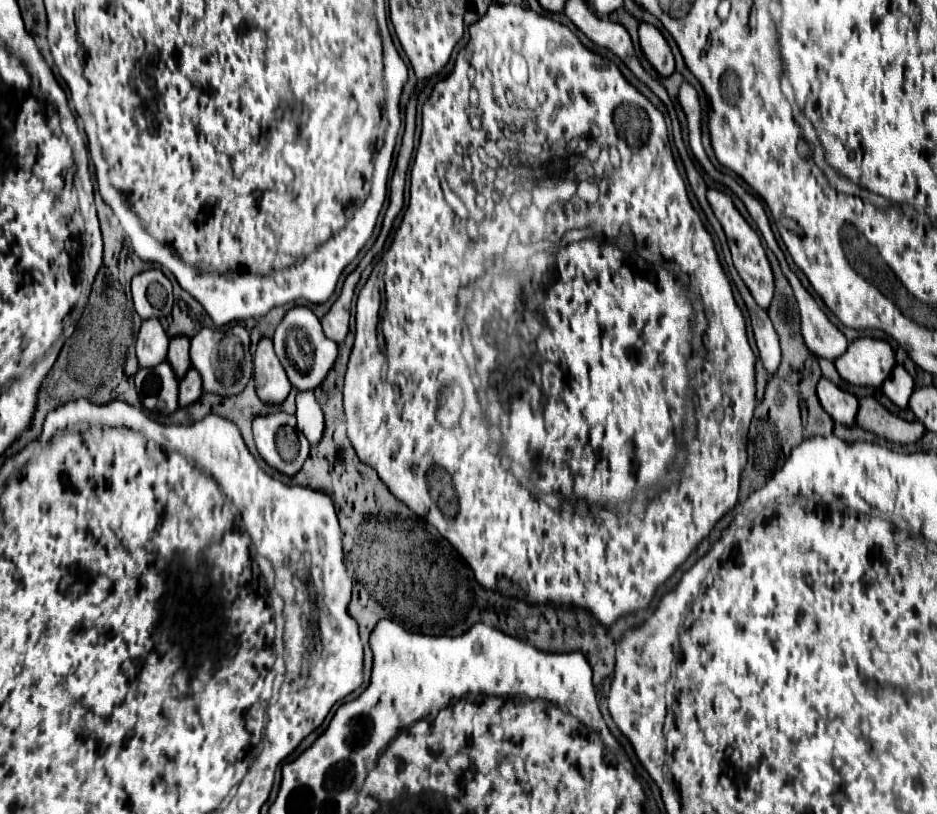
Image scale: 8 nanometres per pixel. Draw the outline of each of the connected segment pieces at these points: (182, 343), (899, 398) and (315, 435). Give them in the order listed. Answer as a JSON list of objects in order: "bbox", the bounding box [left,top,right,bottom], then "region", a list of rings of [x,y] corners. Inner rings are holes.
[{"bbox":[167,337,191,379],"region":[[[173,337],[171,339],[167,361],[173,367],[177,379],[181,379],[183,373],[187,373],[187,369],[191,369],[191,361],[189,361],[189,339],[187,337]]]},{"bbox":[883,365,915,407],"region":[[[897,365],[891,375],[883,383],[883,393],[897,405],[897,407],[907,407],[911,393],[915,389],[913,377],[905,371],[905,367]]]},{"bbox":[295,391,325,445],"region":[[[305,391],[305,393],[297,395],[297,413],[295,415],[297,415],[297,425],[303,431],[303,435],[307,437],[307,441],[311,441],[311,445],[317,445],[319,437],[323,437],[325,417],[313,397],[313,391]]]}]

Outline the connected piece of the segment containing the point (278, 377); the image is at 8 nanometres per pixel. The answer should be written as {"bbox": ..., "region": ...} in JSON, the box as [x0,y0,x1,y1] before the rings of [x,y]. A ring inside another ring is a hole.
{"bbox":[253,339,291,405],"region":[[[271,339],[259,341],[253,363],[255,363],[257,397],[267,405],[281,405],[291,391],[291,383],[287,381],[285,369],[275,357]]]}

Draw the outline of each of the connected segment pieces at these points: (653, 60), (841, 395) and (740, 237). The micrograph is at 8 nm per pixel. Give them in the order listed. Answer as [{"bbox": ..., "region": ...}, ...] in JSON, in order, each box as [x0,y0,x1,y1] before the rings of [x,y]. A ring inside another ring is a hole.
[{"bbox":[639,23,675,75],"region":[[[641,23],[639,41],[641,41],[641,49],[643,49],[645,57],[661,75],[671,75],[675,71],[675,59],[673,59],[669,41],[655,25]]]},{"bbox":[817,379,859,427],"region":[[[821,379],[817,385],[817,397],[823,405],[823,409],[831,415],[835,423],[841,423],[845,427],[855,425],[855,413],[859,411],[859,399],[843,389],[839,389],[829,379]]]},{"bbox":[707,189,775,309],"region":[[[709,189],[707,191],[707,199],[709,199],[709,203],[711,203],[711,207],[713,207],[715,215],[717,215],[717,219],[721,221],[721,225],[725,229],[727,243],[729,243],[729,249],[731,249],[731,255],[733,255],[733,263],[735,263],[741,279],[747,283],[747,287],[749,287],[751,295],[755,297],[755,301],[759,303],[759,307],[767,309],[767,305],[771,305],[773,295],[775,295],[775,281],[773,281],[773,269],[769,265],[765,249],[761,245],[759,233],[743,219],[743,215],[733,205],[733,199],[725,191]]]}]

